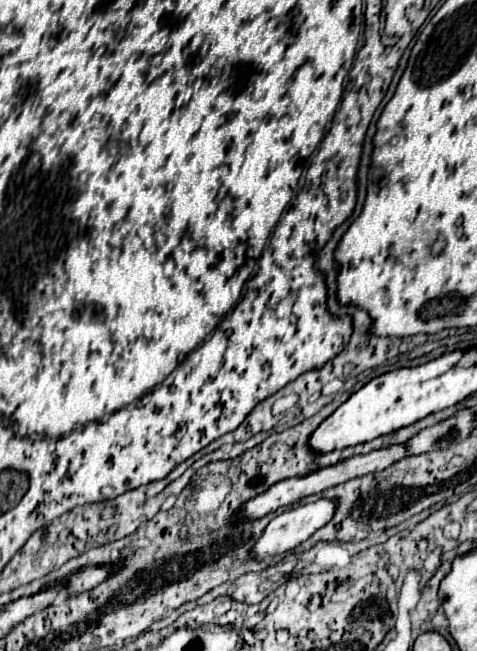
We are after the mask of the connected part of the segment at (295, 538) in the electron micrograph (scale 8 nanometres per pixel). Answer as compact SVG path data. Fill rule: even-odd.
M322 497L318 501L284 511L282 515L272 519L272 523L268 523L264 535L256 541L252 551L254 557L266 559L292 551L302 541L306 541L312 533L324 527L334 517L336 507L338 507L336 499Z

